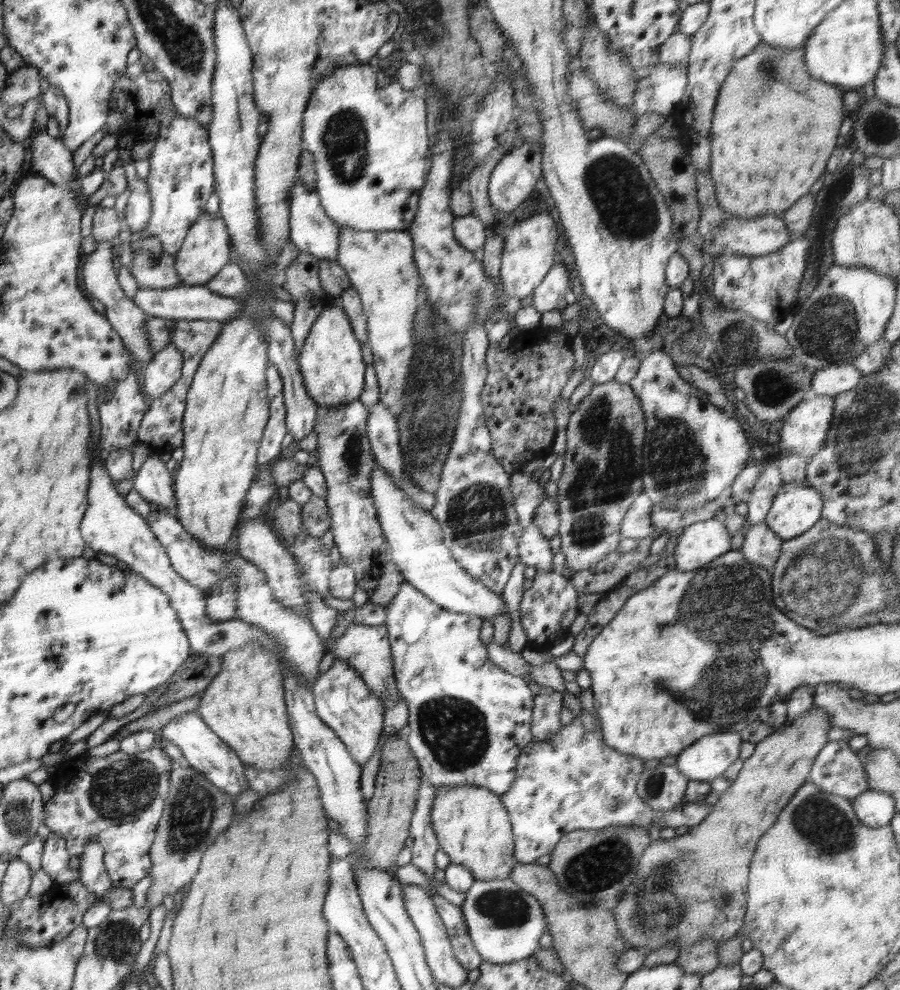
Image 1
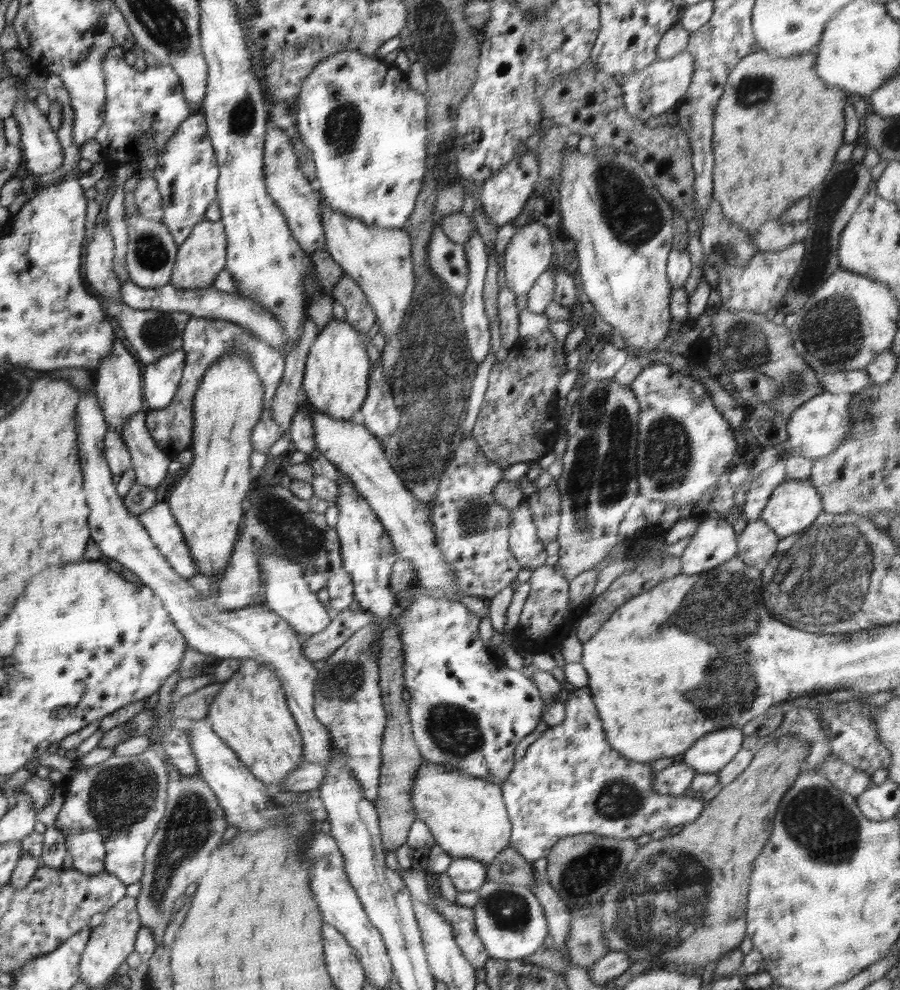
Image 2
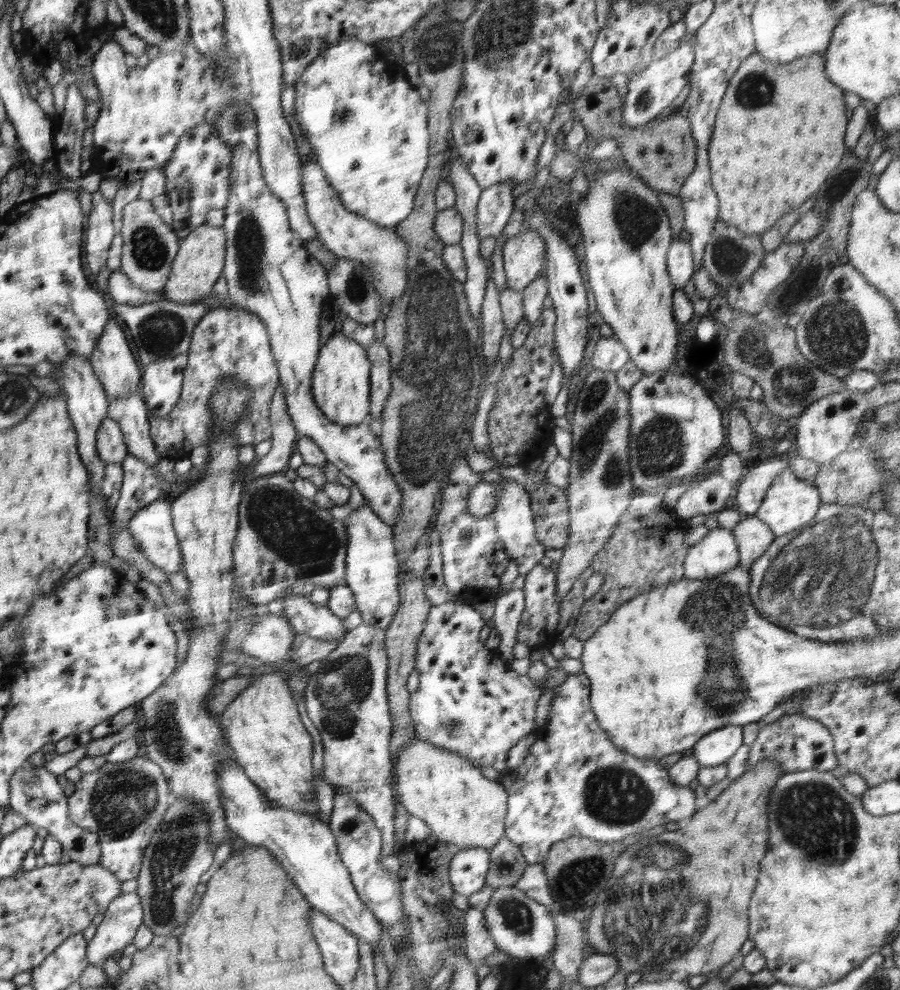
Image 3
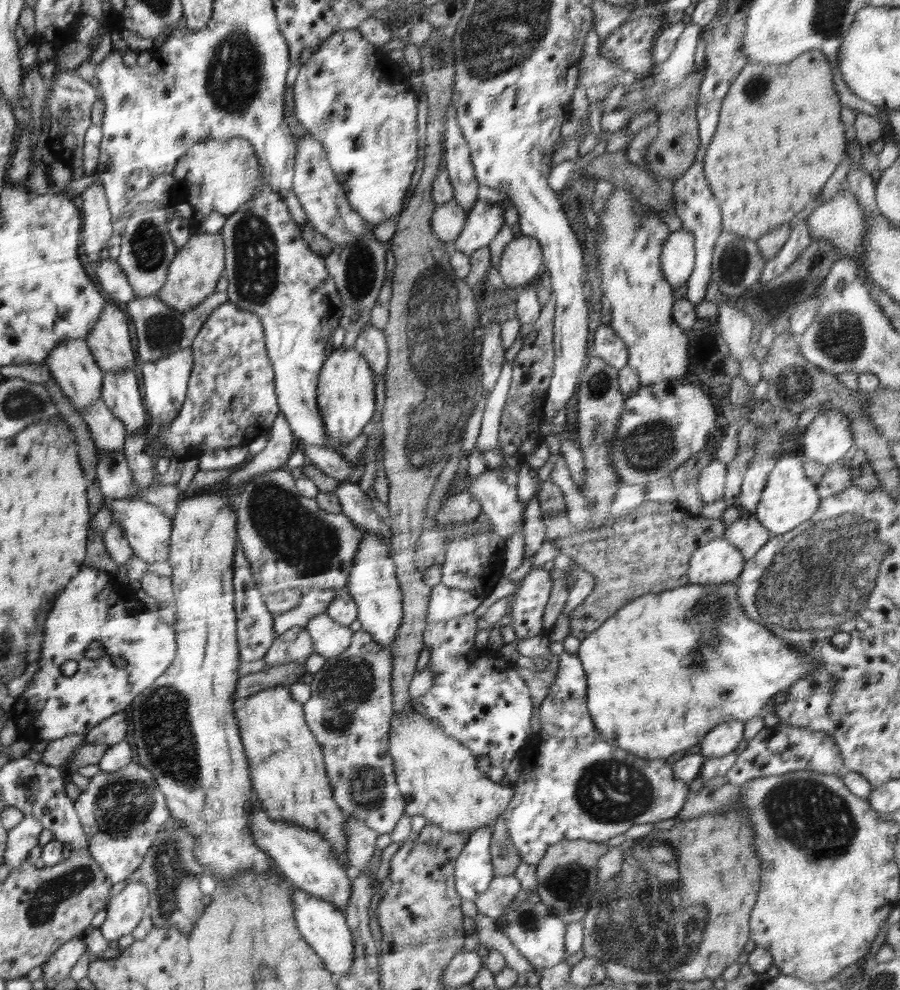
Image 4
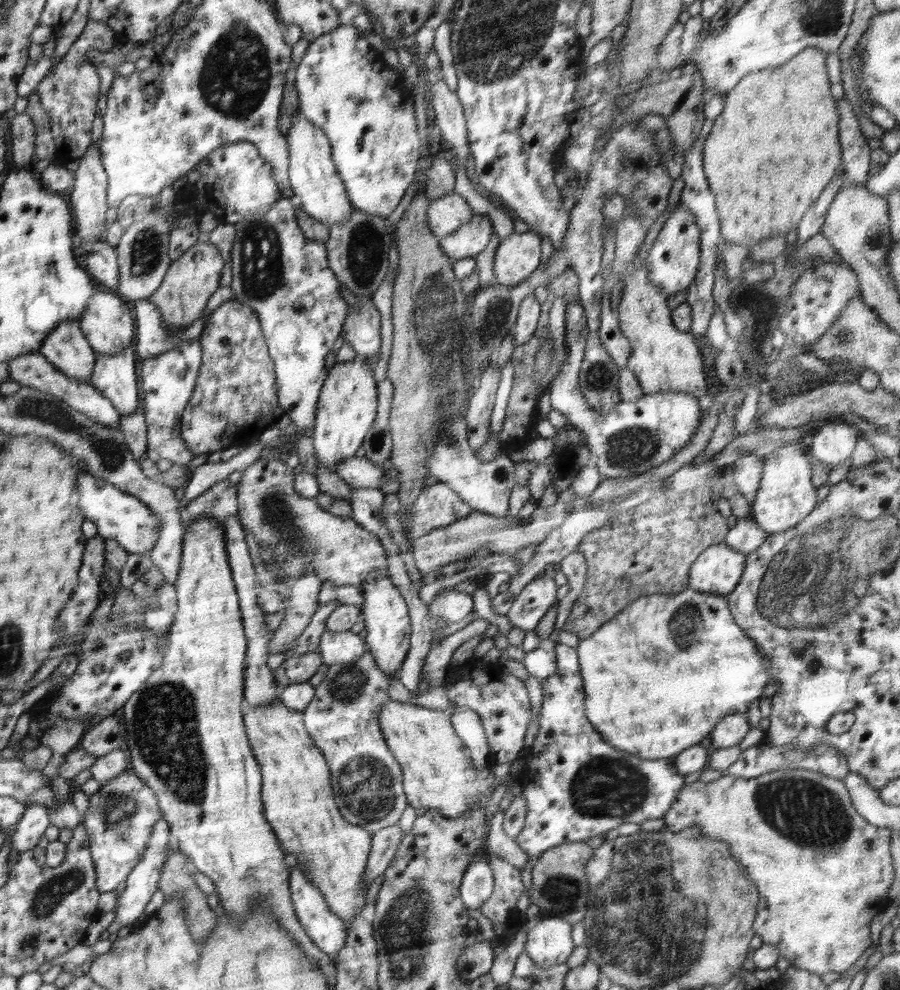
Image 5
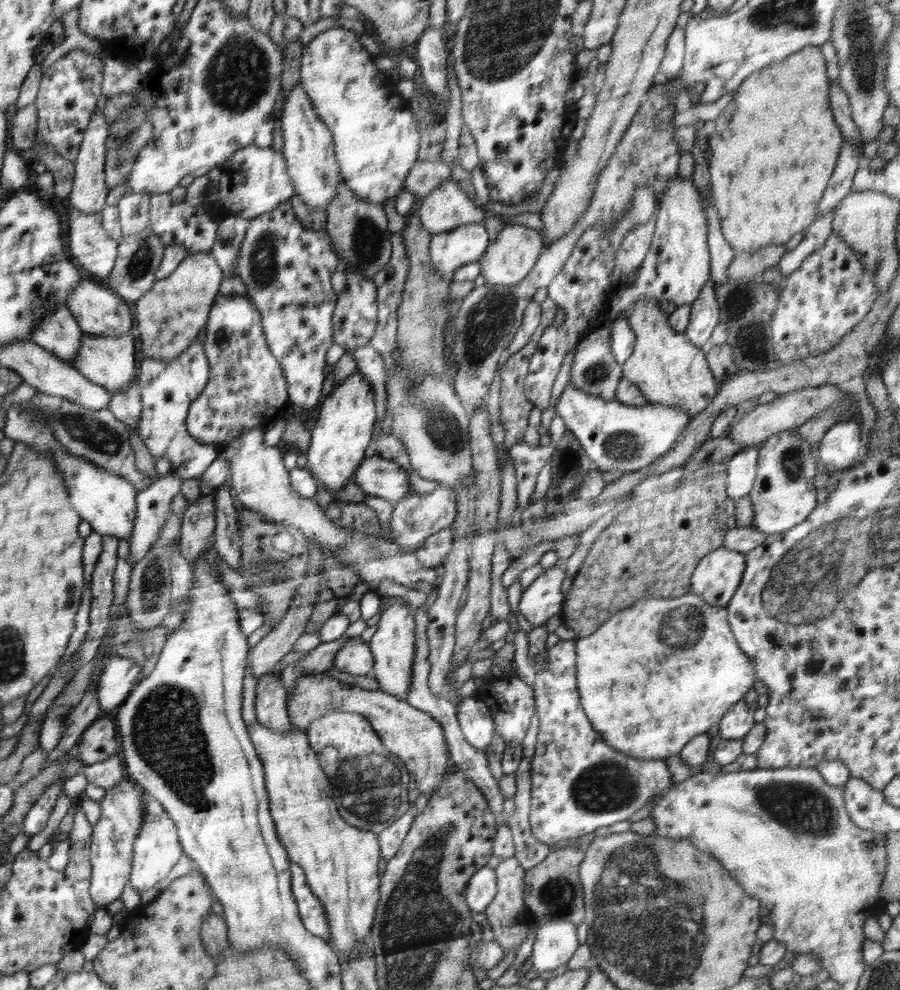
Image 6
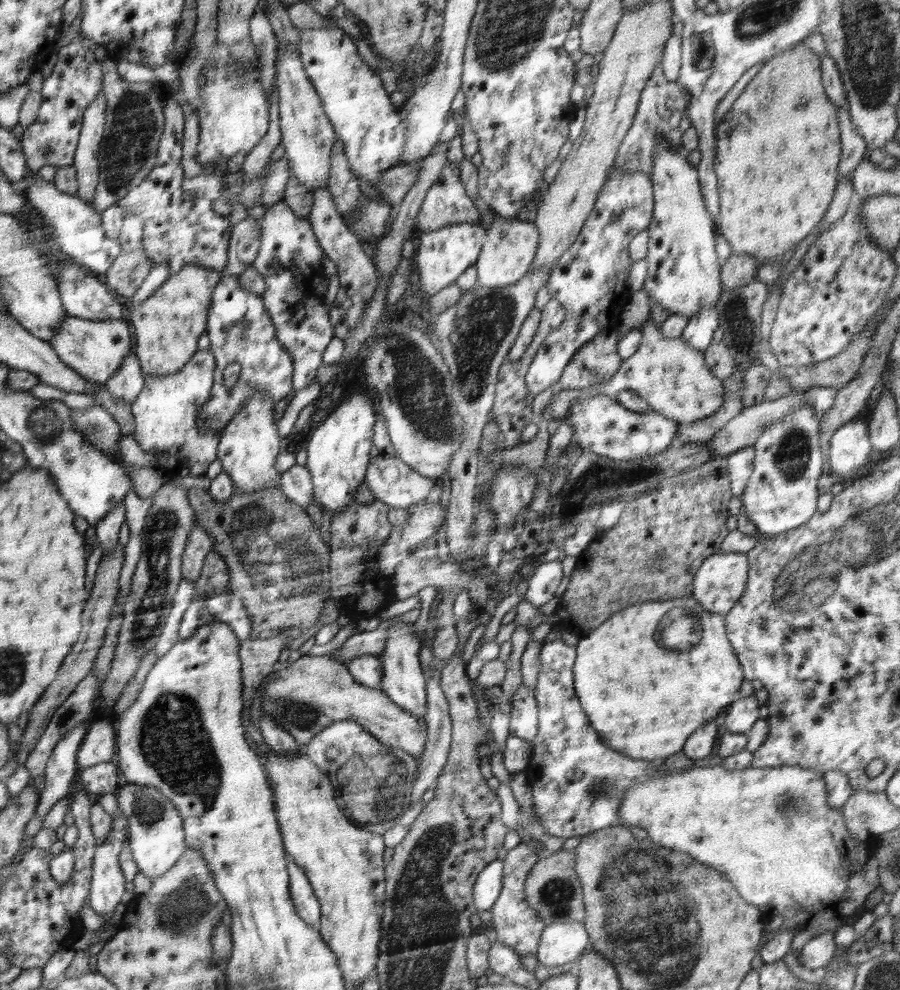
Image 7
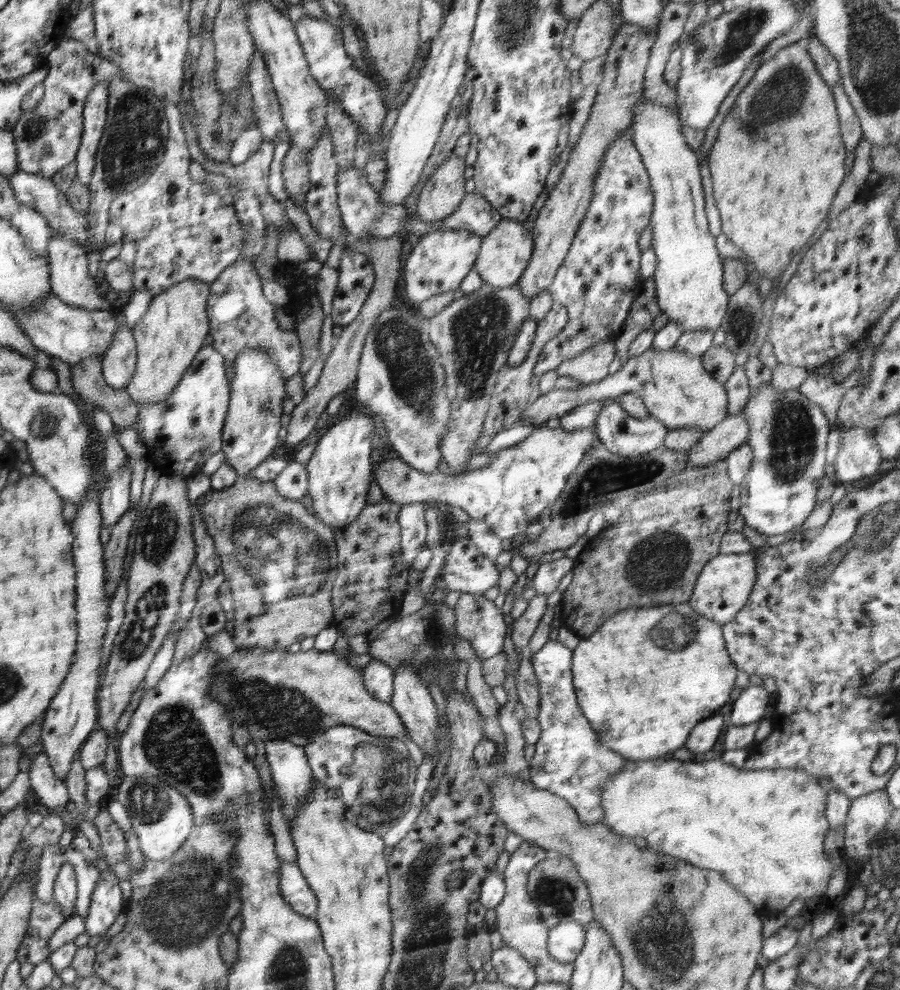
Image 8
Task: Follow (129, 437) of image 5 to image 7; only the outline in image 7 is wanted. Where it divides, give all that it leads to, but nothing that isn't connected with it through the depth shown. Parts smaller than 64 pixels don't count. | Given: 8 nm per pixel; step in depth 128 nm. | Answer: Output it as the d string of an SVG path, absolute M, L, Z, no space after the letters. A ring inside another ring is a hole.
M129 354L113 378L104 385L113 398L123 398L133 404L140 391L145 388L141 364L136 354Z

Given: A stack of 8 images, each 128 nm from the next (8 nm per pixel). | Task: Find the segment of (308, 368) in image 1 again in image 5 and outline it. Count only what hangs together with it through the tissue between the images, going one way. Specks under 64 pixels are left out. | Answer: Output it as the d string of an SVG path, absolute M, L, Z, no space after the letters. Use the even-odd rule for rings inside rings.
M363 357L336 362L329 370L319 394L312 435L314 456L328 472L334 472L334 466L344 459L362 454L362 441L377 413L378 393L373 369Z

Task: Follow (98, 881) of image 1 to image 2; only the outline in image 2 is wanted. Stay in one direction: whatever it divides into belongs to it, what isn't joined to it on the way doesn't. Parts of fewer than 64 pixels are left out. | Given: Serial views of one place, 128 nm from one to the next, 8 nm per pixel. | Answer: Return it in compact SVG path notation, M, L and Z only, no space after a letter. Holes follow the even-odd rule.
M61 830L67 852L73 858L73 868L82 874L100 874L105 870L105 846L97 830Z

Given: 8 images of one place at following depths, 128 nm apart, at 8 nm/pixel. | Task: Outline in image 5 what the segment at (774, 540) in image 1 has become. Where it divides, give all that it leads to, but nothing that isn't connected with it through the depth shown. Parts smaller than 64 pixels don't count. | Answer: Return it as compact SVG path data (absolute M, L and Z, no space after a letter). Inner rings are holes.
M751 517L738 520L734 527L730 527L724 539L730 548L736 549L742 554L754 552L769 536L762 528L759 528Z

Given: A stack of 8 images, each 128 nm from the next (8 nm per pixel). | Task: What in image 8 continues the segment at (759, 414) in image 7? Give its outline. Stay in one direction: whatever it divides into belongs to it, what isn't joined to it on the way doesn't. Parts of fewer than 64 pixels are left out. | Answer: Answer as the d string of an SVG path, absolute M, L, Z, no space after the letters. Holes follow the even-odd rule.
M742 413L726 417L685 452L688 468L700 468L726 459L733 450L747 442L749 432L750 425Z

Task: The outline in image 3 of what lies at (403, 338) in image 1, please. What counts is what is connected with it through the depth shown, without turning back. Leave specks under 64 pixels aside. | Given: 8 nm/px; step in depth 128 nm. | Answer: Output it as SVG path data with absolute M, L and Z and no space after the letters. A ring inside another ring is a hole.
M311 151L310 159L301 167L305 207L310 222L316 229L316 237L337 258L352 259L356 263L363 264L371 272L372 284L381 300L392 305L392 302L401 299L406 288L407 242L398 236L394 228L381 227L346 210L338 198L338 192L329 185L316 160L315 152Z

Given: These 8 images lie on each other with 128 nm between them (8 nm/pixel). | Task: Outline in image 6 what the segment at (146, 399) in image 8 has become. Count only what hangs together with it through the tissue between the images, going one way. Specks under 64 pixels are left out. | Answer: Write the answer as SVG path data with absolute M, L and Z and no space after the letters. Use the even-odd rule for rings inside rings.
M196 252L186 256L169 276L156 280L152 288L134 302L136 333L142 345L143 358L171 361L180 356L207 323L224 279L222 269L210 252Z

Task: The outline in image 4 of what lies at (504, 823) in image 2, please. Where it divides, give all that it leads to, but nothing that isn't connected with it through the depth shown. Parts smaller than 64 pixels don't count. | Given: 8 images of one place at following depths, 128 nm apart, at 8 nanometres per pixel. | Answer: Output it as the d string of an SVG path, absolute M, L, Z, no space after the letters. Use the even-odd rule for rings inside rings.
M413 709L407 710L407 712L401 712L401 714L395 714L393 712L393 717L391 718L391 729L390 729L390 742L389 742L389 751L391 757L393 758L393 763L395 766L395 781L397 787L400 789L400 794L404 799L407 807L405 808L406 815L418 815L426 818L428 823L434 823L440 826L442 830L446 832L465 832L466 834L472 834L474 831L481 828L481 826L494 826L495 820L503 814L508 806L508 803L511 801L512 795L514 794L512 786L503 786L500 783L492 782L486 773L483 773L481 770L478 770L476 757L470 752L470 749L467 746L464 746L461 742L456 741L456 739L446 735L442 731L439 724L435 724L423 716L423 714L418 714Z

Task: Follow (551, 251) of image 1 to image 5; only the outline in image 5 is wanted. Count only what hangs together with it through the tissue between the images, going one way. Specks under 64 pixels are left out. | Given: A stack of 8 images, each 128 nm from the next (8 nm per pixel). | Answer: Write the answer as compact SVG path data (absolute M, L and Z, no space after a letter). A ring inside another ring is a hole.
M495 198L493 201L499 209L505 209L510 214L515 230L499 242L494 257L494 272L498 284L513 287L541 266L541 238L529 230L526 222L516 218L502 201Z

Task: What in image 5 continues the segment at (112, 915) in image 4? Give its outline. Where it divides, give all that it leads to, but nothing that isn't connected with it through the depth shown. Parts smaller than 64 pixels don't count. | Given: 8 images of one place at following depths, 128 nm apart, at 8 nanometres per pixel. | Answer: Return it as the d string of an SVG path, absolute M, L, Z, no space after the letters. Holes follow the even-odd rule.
M161 816L152 829L149 842L147 842L145 856L141 858L141 862L135 866L133 873L126 879L126 888L117 898L116 916L107 928L110 935L118 933L118 930L124 928L124 926L135 928L137 922L142 922L142 914L146 914L146 910L150 910L150 898L152 898L152 894L157 890L157 884L162 874L162 867L167 857L167 850L170 848L167 844L173 841L170 832L169 822Z

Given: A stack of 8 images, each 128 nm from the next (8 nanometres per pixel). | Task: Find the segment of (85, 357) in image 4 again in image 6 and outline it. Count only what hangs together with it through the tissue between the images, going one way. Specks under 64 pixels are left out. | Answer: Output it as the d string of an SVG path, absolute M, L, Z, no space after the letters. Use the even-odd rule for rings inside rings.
M53 302L55 308L37 322L31 332L31 341L45 347L66 363L72 364L83 340L83 331L74 314L66 305Z

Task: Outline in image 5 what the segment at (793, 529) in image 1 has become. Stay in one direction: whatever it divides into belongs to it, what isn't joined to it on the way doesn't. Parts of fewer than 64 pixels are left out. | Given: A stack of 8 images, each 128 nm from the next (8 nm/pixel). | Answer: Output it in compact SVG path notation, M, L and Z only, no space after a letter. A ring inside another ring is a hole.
M798 442L787 444L764 457L760 487L750 516L766 533L782 533L797 527L816 508L818 490L812 485L811 457Z

